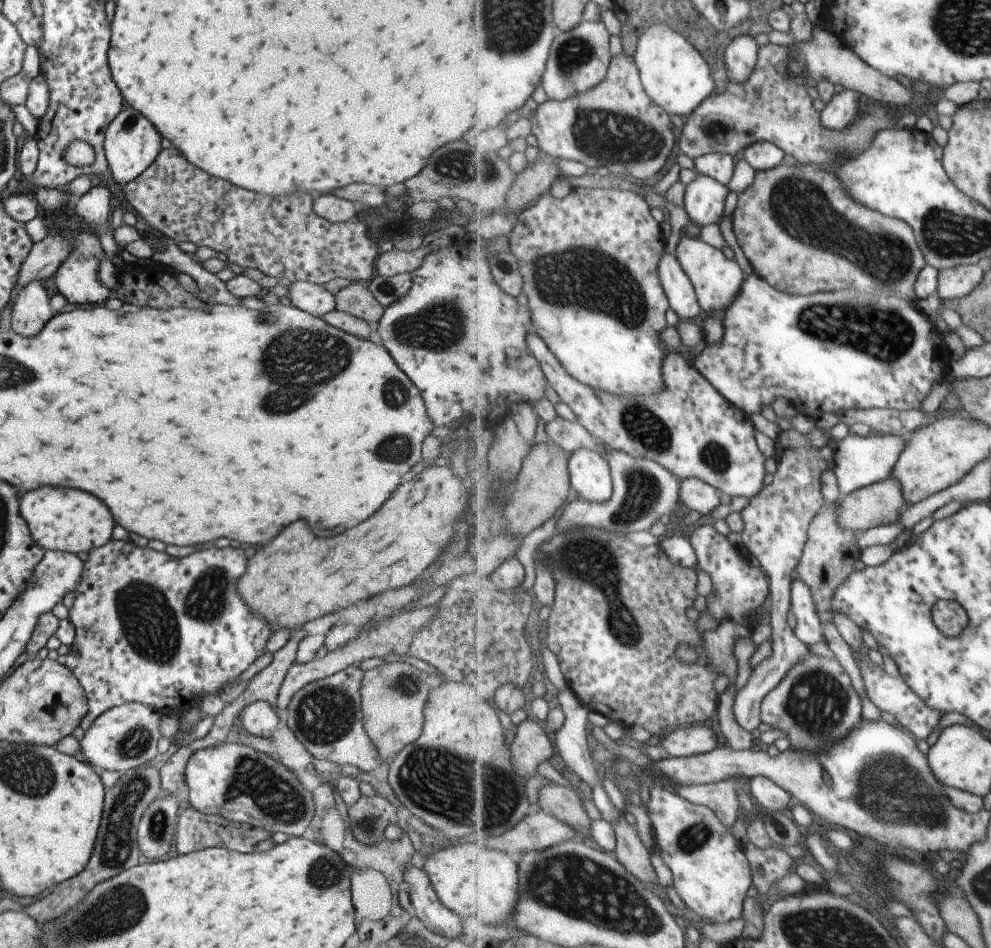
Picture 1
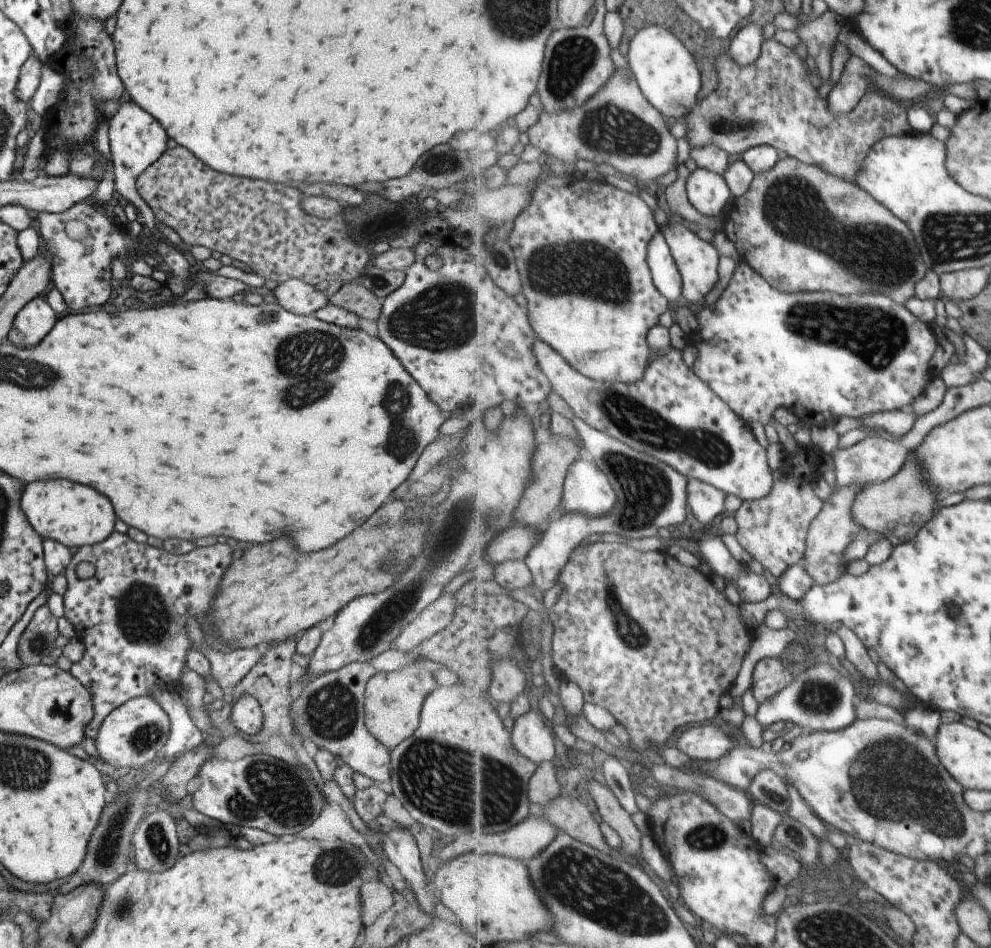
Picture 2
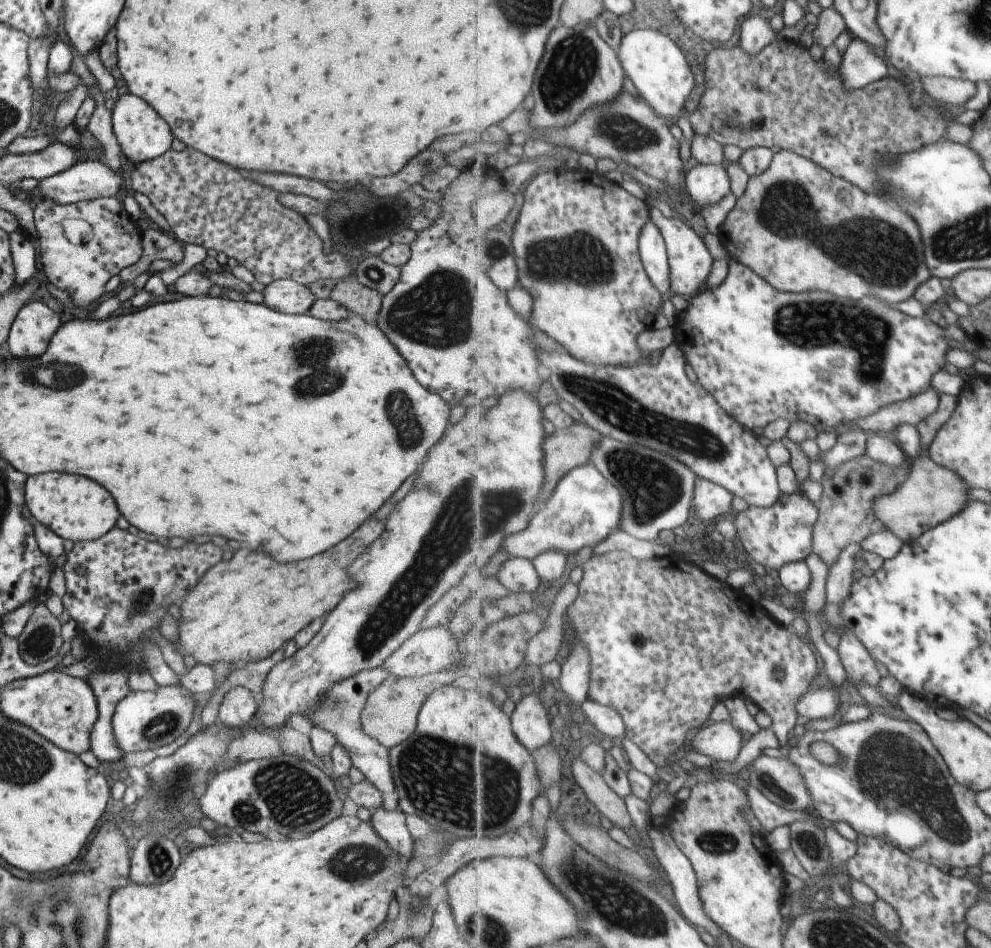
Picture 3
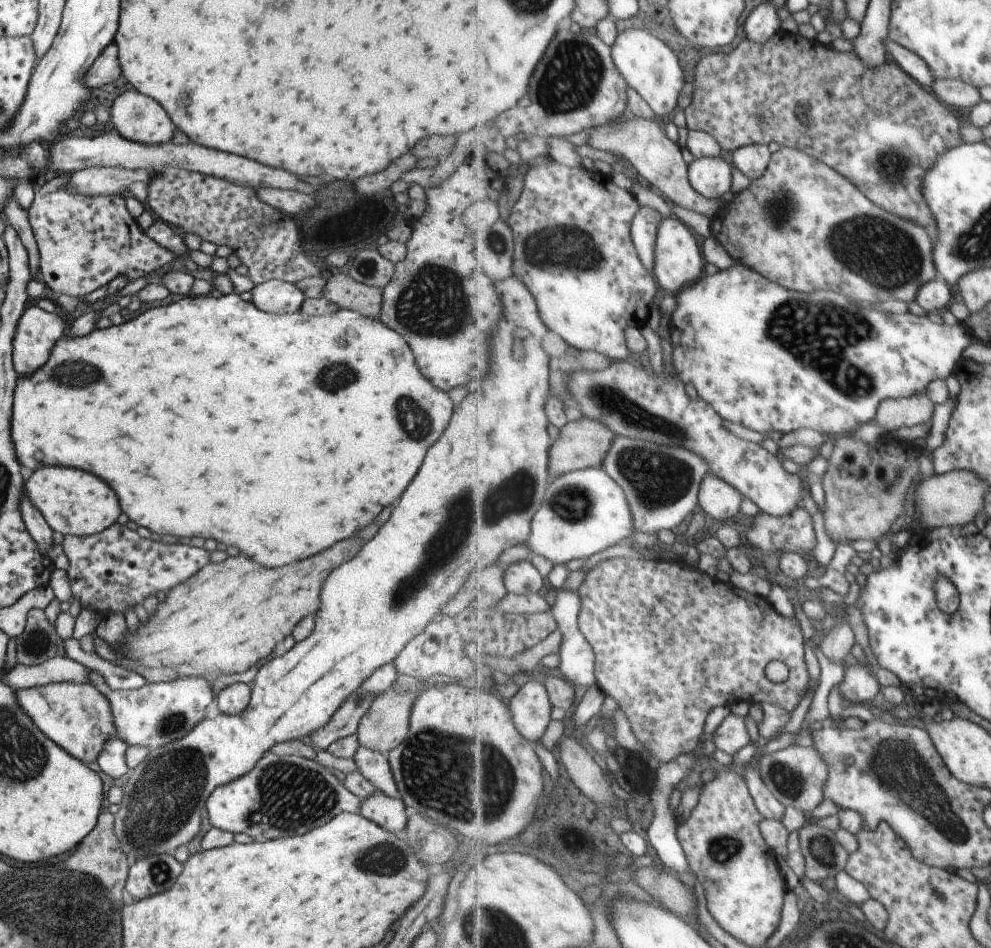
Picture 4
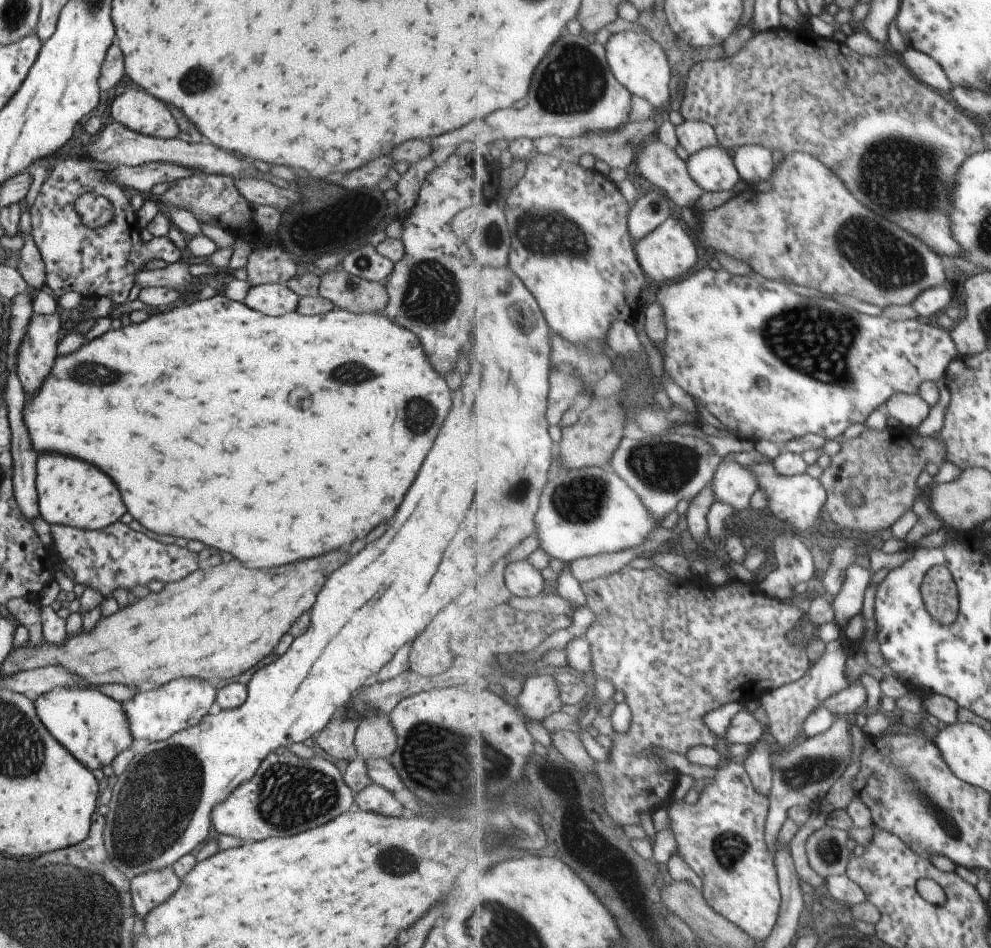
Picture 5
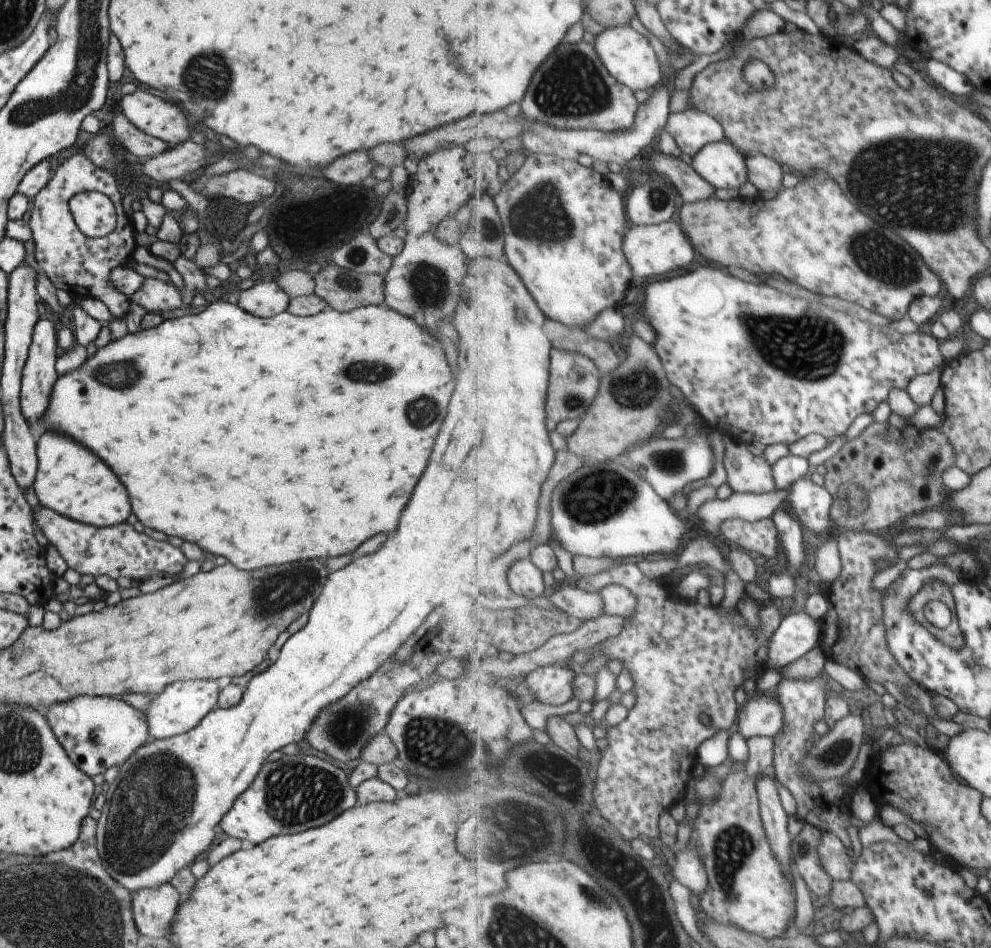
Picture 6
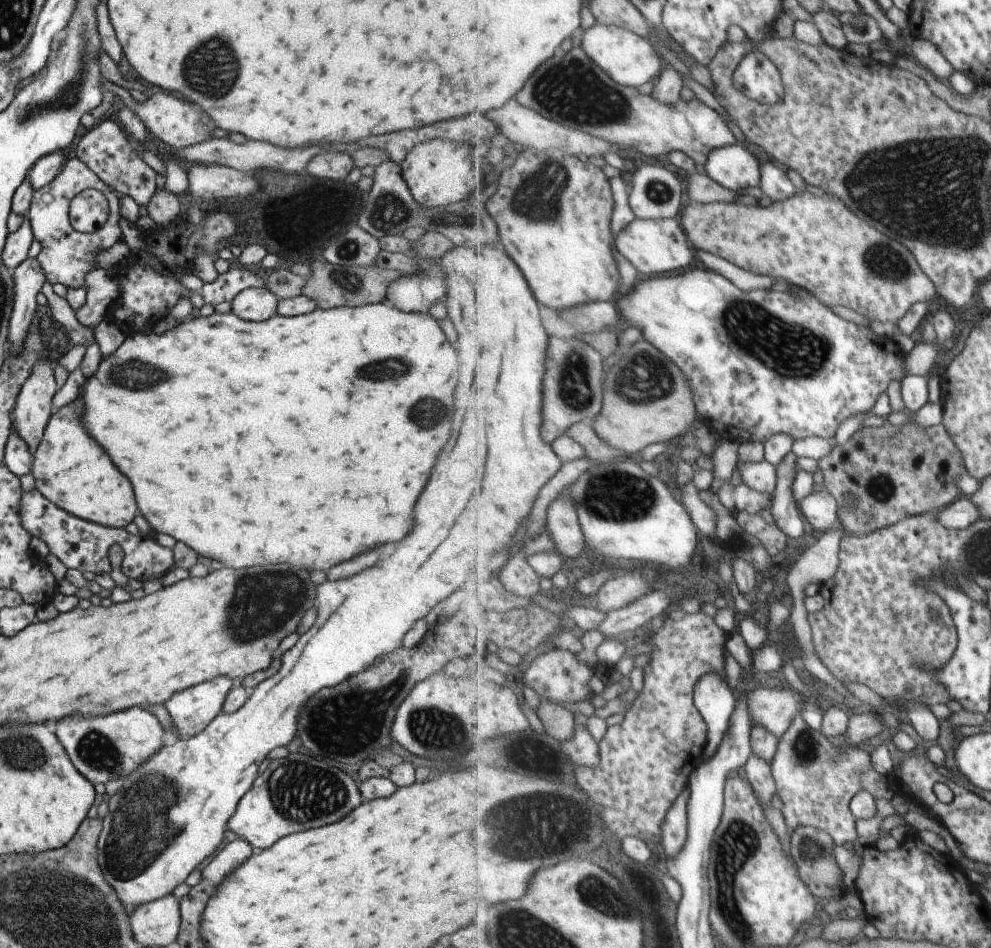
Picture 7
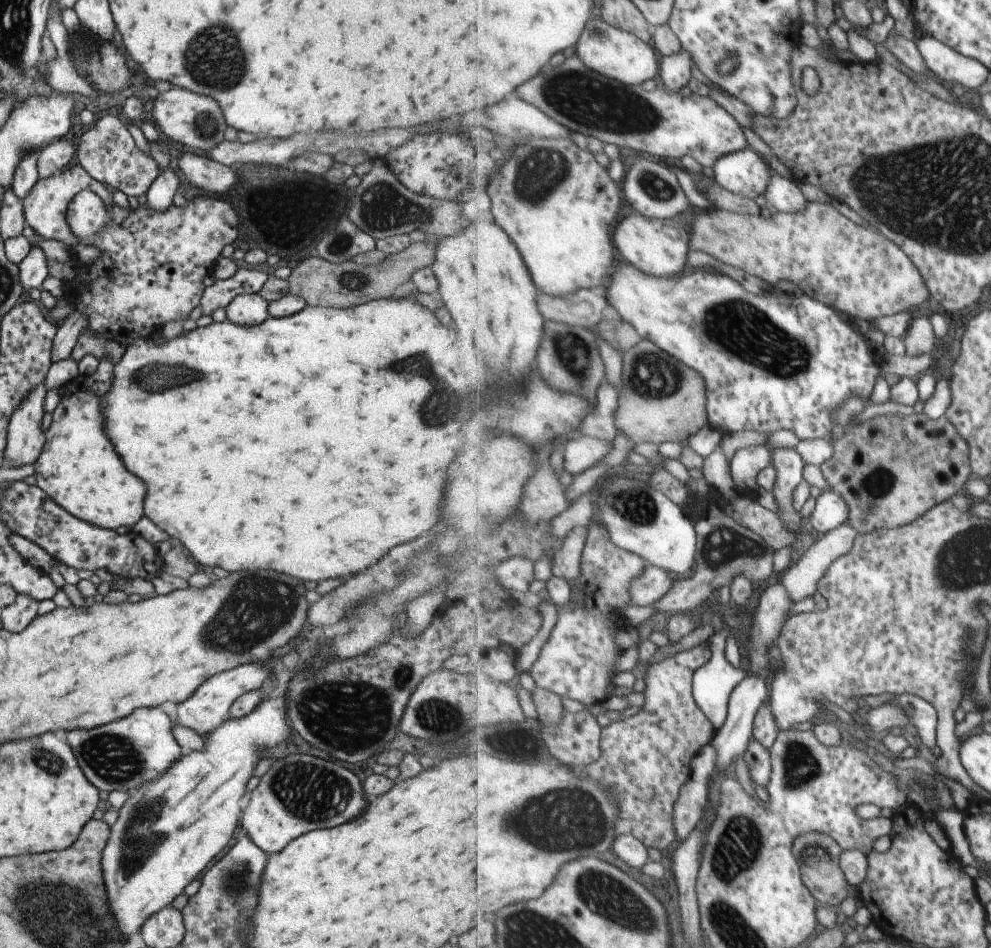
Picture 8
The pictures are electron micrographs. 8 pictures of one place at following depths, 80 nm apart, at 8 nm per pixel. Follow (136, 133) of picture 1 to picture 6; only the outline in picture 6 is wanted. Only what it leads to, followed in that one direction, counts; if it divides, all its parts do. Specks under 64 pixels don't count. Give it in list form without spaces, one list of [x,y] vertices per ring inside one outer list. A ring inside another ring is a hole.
[[[137,90],[121,96],[115,104],[135,128],[162,140],[167,147],[189,141],[188,113],[183,114],[175,102]]]

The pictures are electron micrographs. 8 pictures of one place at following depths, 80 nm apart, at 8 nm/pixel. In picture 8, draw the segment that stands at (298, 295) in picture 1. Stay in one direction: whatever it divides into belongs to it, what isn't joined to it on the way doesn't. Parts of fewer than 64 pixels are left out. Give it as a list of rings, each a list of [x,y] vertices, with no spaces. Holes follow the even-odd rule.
[[[257,293],[241,294],[224,308],[227,321],[237,326],[261,324],[267,317],[267,302]]]

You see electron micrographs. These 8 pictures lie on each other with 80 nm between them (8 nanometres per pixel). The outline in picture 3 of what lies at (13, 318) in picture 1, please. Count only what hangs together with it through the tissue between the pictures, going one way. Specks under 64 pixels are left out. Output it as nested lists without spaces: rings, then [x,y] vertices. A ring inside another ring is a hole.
[[[32,300],[17,311],[4,342],[13,358],[42,356],[50,336],[59,327],[57,313],[41,302]]]

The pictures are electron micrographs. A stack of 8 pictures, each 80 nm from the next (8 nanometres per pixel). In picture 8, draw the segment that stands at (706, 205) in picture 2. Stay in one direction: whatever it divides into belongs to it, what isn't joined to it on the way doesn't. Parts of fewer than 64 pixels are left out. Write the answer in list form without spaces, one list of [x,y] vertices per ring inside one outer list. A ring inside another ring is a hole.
[[[751,148],[720,158],[720,161],[714,166],[713,172],[714,180],[717,184],[736,195],[741,195],[748,199],[755,199],[757,196],[764,196],[766,198],[765,195],[774,173],[771,167],[768,167],[767,160],[763,159],[759,153]]]

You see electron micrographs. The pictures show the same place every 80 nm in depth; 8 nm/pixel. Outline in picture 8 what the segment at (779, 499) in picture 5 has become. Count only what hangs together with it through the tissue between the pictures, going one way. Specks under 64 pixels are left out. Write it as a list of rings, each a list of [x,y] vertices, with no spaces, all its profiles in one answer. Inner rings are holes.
[[[835,490],[819,494],[818,502],[808,519],[808,526],[828,533],[850,520],[850,506]]]

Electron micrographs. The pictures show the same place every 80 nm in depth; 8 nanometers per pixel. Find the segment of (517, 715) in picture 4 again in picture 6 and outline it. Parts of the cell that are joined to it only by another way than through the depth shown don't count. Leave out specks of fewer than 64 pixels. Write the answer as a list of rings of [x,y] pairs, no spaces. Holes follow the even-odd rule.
[[[545,665],[531,671],[526,678],[527,686],[537,697],[537,701],[548,705],[569,702],[575,692],[575,676],[572,668],[560,665]]]

